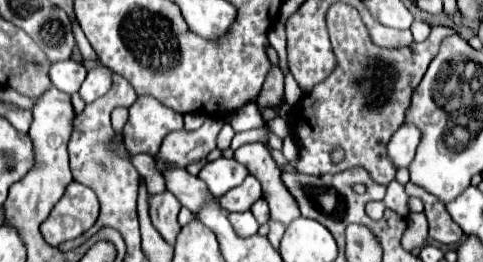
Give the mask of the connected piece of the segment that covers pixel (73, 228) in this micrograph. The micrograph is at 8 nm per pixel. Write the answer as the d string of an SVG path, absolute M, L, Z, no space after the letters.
M71 181L65 195L52 209L48 218L41 224L40 231L49 245L59 245L67 239L83 235L99 215L99 201L95 193Z

